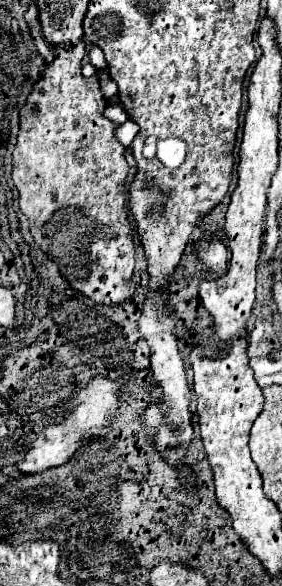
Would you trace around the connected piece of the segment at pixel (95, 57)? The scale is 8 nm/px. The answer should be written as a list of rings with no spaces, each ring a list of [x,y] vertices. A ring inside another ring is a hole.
[[[96,45],[90,49],[88,57],[90,57],[90,63],[92,63],[98,71],[108,71],[108,63],[106,63],[106,59],[104,59],[104,53],[102,53]]]

